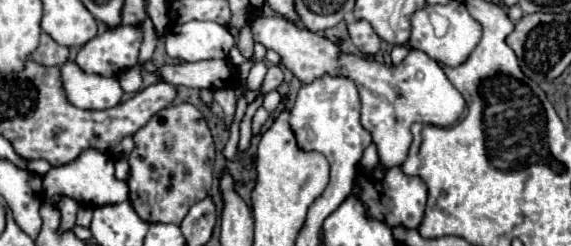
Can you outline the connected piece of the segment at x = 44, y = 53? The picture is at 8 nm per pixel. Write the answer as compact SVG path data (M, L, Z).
M45 32L41 34L41 44L39 48L31 54L31 58L39 64L45 64L45 66L61 66L67 62L67 56L69 56L69 48L67 46L61 46L57 44L51 36L47 36Z

